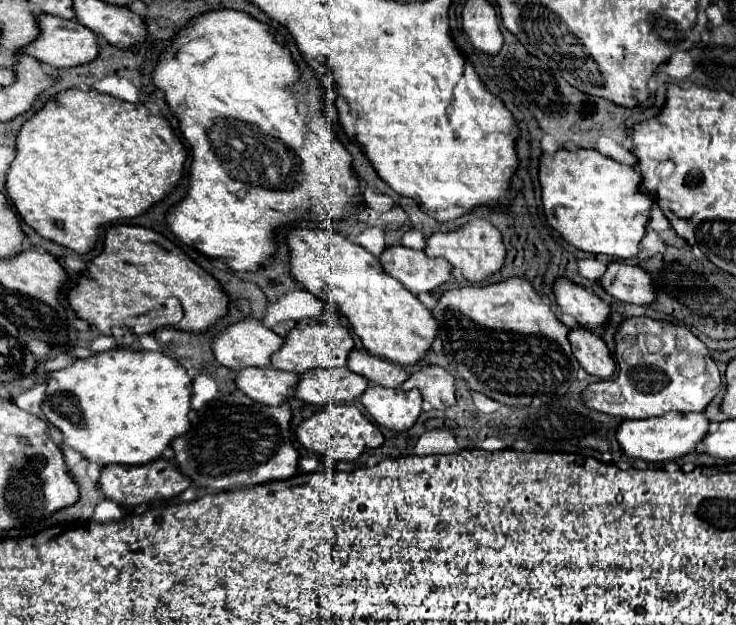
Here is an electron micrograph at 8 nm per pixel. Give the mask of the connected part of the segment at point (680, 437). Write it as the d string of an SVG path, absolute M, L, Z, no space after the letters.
M665 414L659 418L643 418L643 420L625 420L617 430L617 440L623 452L631 458L641 458L647 462L663 462L677 460L695 452L695 448L703 442L703 436L709 432L709 420L705 414Z

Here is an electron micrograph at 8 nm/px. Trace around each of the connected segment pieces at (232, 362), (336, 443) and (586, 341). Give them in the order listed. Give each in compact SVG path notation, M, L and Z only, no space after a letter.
M247 318L221 330L213 340L213 352L223 366L235 372L247 366L269 368L271 356L281 350L283 342L285 340L281 336L259 320Z
M337 404L327 406L319 412L315 412L311 418L303 420L297 428L297 440L299 444L315 455L327 456L331 460L357 460L363 452L383 446L385 438L377 424L373 424L369 418L365 418L359 408L351 404Z
M575 328L569 332L569 342L575 358L587 374L601 380L609 380L615 374L615 360L599 334L585 328Z

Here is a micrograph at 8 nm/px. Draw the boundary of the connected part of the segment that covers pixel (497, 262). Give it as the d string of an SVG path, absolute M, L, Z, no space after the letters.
M475 218L469 222L469 226L463 226L455 232L447 232L447 234L437 232L437 234L429 236L425 254L431 258L439 258L439 256L445 258L455 268L459 268L469 282L475 284L475 282L481 282L489 276L493 276L495 272L499 272L503 268L507 250L503 246L499 230L487 218Z

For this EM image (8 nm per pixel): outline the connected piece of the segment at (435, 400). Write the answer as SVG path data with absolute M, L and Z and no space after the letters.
M423 364L415 374L411 374L411 378L401 386L401 390L419 390L425 402L429 402L435 410L443 410L455 404L457 380L441 366Z

